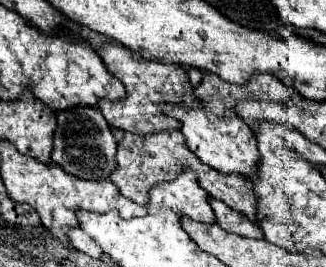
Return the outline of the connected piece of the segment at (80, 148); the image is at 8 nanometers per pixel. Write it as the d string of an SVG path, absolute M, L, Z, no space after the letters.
M76 107L68 111L56 113L58 127L54 131L54 149L52 161L58 163L64 171L84 177L84 179L108 179L110 171L114 169L114 155L116 155L116 139L110 133L110 127L102 113L94 107Z

